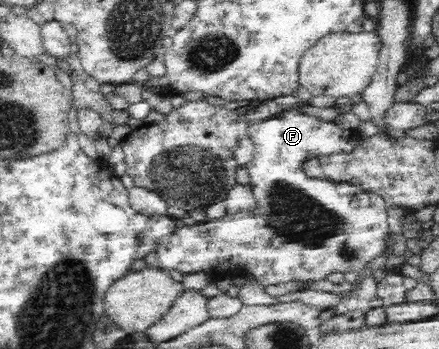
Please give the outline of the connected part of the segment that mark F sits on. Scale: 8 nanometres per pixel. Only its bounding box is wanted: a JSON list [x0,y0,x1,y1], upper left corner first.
[155,110,388,285]

